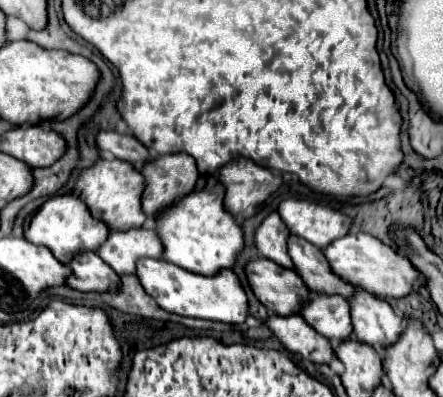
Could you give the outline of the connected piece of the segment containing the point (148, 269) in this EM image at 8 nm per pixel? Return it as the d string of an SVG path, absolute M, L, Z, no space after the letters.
M140 259L136 271L140 283L144 285L146 293L156 297L158 305L170 313L184 315L184 317L198 317L208 321L220 321L230 325L246 323L250 315L248 295L232 269L224 269L218 275L206 277L192 271L186 271L178 265L172 265L162 259Z

